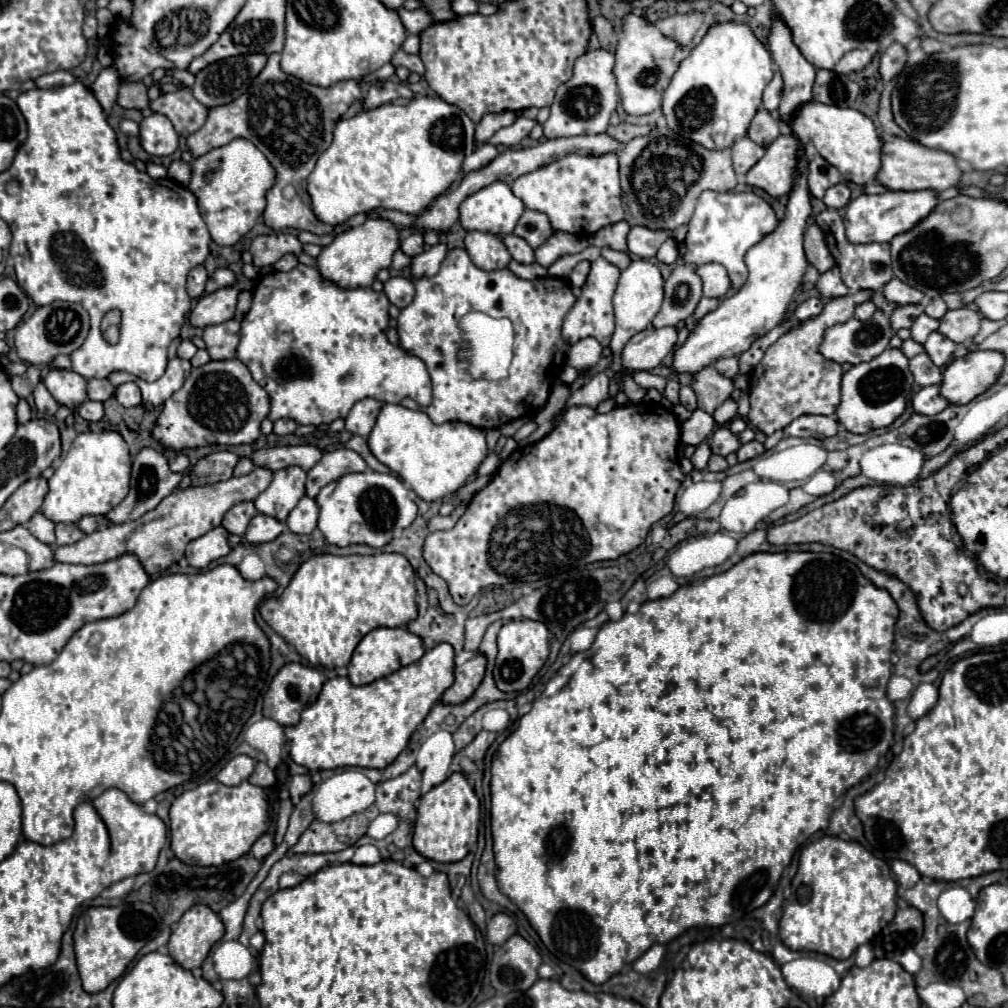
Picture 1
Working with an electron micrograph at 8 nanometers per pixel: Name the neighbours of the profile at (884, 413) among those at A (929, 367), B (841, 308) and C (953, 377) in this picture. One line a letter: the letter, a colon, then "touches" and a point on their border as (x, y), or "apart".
A: touches (911, 373)
B: touches (840, 394)
C: apart

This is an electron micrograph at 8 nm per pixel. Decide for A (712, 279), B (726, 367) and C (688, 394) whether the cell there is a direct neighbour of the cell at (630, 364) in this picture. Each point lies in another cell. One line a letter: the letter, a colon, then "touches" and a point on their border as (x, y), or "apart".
A: apart
B: apart
C: apart

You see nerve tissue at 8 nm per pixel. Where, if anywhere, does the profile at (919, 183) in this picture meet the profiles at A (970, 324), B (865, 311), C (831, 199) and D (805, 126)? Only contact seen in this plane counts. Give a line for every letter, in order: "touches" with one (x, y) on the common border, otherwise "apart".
A: apart
B: apart
C: apart
D: touches (880, 159)

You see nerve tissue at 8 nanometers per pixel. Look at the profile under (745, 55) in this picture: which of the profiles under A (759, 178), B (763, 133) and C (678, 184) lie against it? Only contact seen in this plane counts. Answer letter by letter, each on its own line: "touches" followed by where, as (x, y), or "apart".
A: apart
B: touches (750, 121)
C: touches (697, 142)

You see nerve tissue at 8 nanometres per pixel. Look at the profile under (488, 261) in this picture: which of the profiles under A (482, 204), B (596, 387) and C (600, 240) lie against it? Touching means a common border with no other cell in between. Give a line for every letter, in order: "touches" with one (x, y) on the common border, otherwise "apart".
A: touches (484, 232)
B: apart
C: apart

